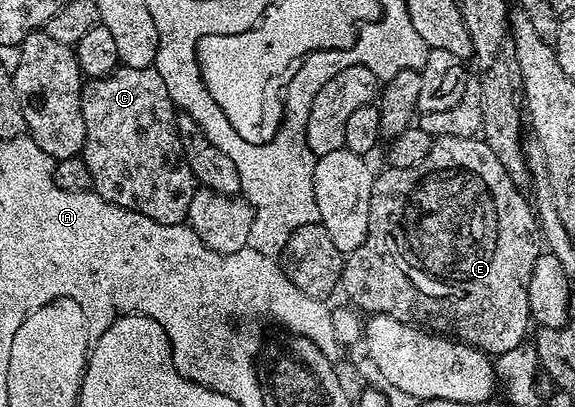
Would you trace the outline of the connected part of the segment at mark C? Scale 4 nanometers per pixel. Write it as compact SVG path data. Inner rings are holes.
M125 65L105 77L85 80L82 91L82 119L86 123L83 158L93 175L92 189L102 199L123 209L146 215L158 223L179 225L187 222L190 199L198 182L184 158L184 148L178 135L178 110L172 104L170 91L162 83L155 67L139 69Z

